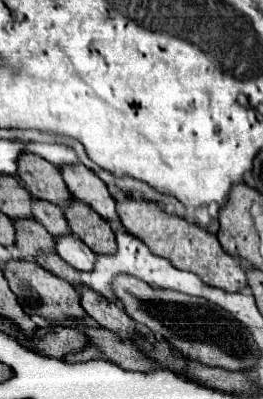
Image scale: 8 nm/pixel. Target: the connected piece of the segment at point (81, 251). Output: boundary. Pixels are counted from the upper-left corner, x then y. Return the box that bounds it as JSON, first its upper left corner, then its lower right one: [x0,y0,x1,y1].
[54,234,94,270]

